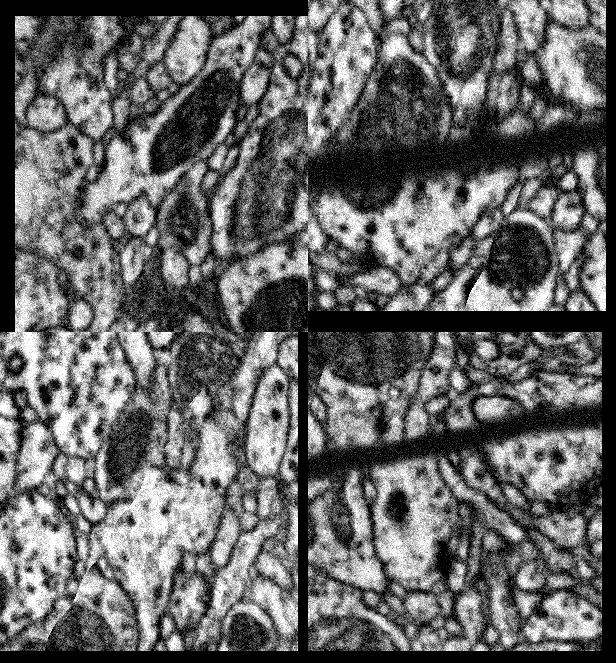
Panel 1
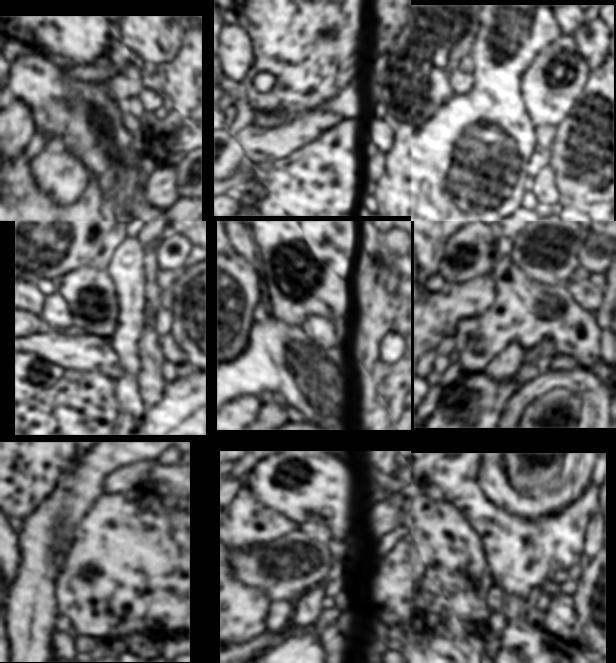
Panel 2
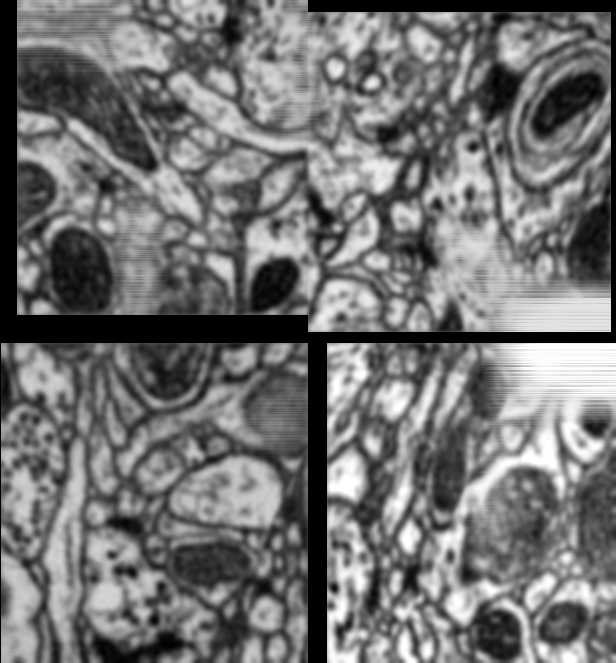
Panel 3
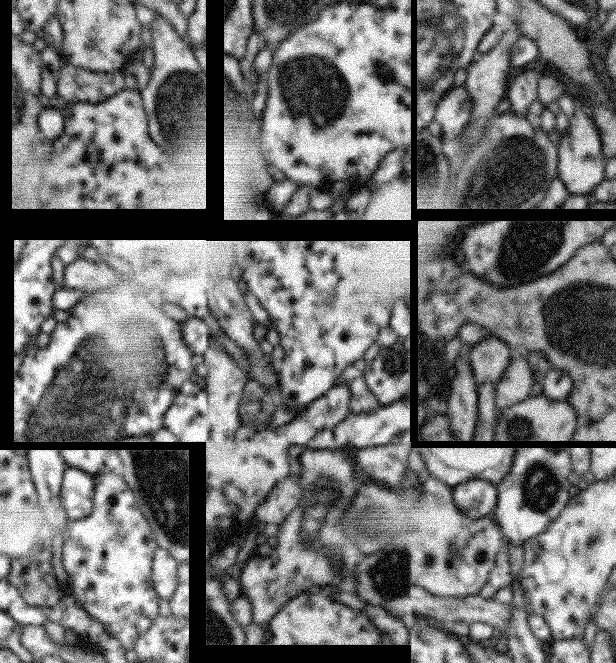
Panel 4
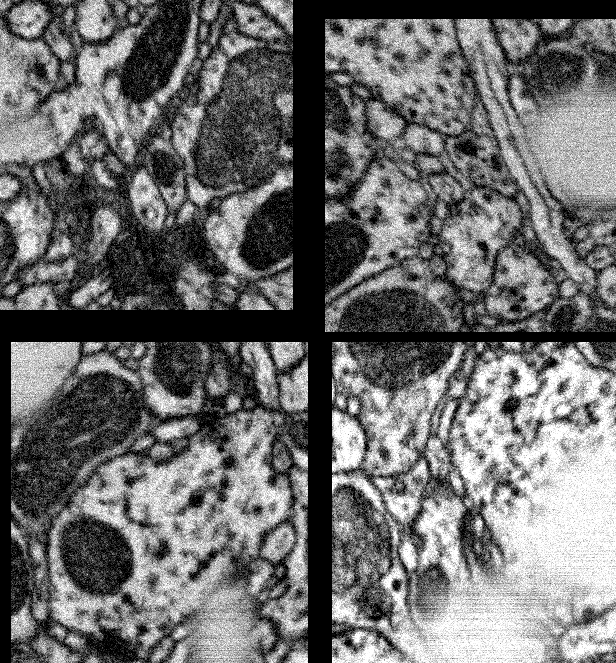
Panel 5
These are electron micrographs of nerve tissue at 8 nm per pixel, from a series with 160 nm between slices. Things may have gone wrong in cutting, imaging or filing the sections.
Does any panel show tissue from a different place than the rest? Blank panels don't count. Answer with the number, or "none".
none

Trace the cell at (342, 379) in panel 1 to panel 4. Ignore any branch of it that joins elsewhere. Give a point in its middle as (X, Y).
(594, 318)

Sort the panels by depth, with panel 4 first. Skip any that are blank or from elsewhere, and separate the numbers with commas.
4, 5, 1, 2, 3

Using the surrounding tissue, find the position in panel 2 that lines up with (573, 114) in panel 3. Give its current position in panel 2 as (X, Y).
(543, 472)

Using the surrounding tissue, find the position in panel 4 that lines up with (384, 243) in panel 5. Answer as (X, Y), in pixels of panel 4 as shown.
(571, 232)

